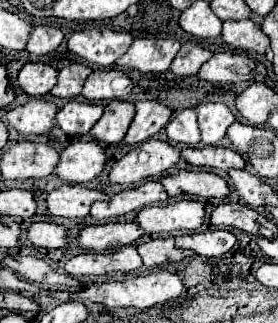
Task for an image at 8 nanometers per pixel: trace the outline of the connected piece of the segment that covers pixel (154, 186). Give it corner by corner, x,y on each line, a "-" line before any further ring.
147,181
141,187
117,193
109,203
105,203
105,201
99,203
97,201
91,209
91,217
99,219
99,221
105,221
105,219
111,219
111,217
127,215
131,211
139,211
143,207
149,207
153,203
167,201
167,199
169,199
169,195
165,193
165,189
159,181

